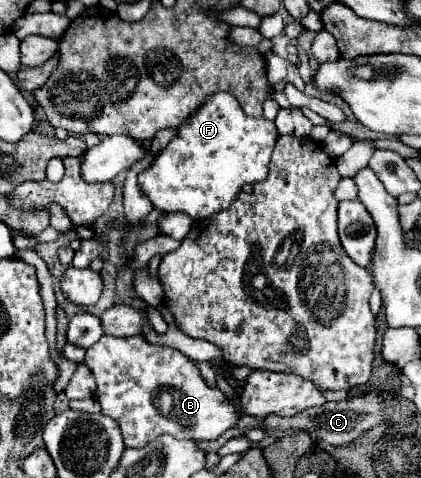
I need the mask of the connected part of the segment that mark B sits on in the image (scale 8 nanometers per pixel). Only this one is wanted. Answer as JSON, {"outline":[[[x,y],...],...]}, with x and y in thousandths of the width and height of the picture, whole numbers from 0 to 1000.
{"outline":[[[245,703],[221,728],[207,732],[202,762],[216,770],[230,795],[230,837],[240,845],[240,862],[268,879],[278,879],[297,933],[340,937],[354,921],[368,921],[382,908],[406,908],[430,921],[515,921],[544,895],[558,895],[572,870],[582,866],[572,854],[572,824],[563,816],[563,845],[525,816],[501,812],[482,799],[477,782],[458,770],[458,762],[425,736],[397,724],[373,724],[344,715],[340,703]]]}

